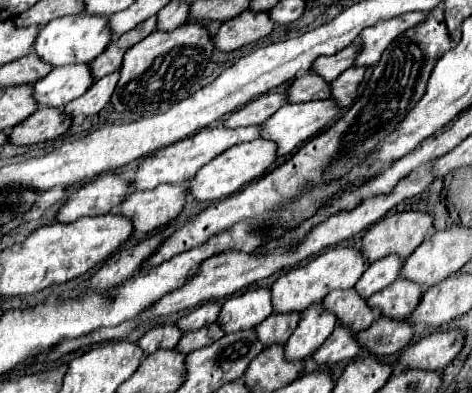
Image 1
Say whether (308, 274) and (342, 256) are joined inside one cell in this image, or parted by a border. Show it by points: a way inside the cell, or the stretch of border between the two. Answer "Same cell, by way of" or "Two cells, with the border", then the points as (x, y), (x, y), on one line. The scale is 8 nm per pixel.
Same cell, by way of (321, 265)

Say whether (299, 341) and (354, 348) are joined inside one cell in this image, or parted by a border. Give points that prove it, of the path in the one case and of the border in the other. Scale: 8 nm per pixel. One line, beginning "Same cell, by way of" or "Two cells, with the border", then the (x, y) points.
Two cells, with the border (313, 356), (315, 351), (333, 333), (335, 327), (339, 325)

